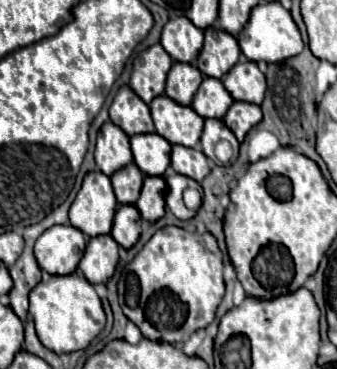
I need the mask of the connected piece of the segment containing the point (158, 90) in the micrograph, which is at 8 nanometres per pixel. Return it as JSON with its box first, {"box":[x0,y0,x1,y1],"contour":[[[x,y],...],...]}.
{"box":[129,45,173,105],"contour":[[[153,45],[139,53],[133,61],[133,73],[129,87],[149,105],[155,97],[163,95],[165,79],[173,61],[161,45]]]}

